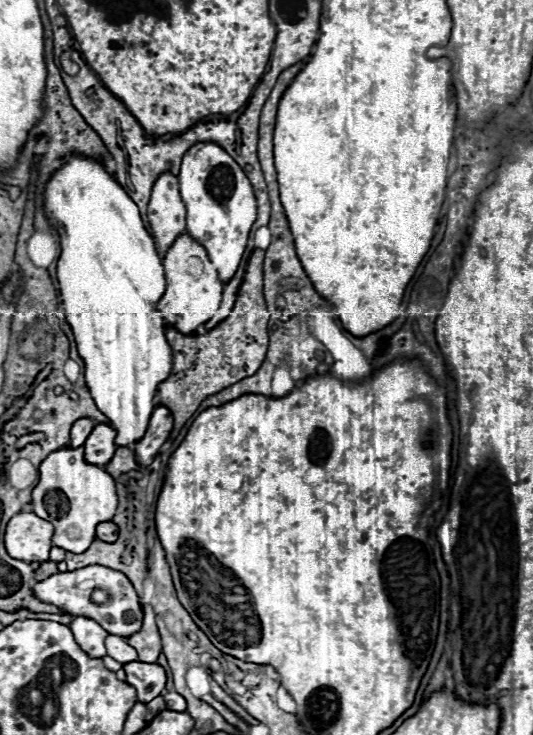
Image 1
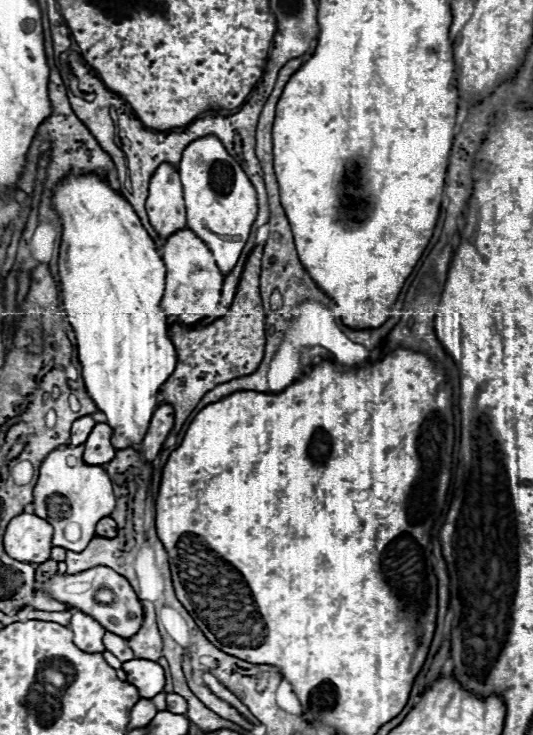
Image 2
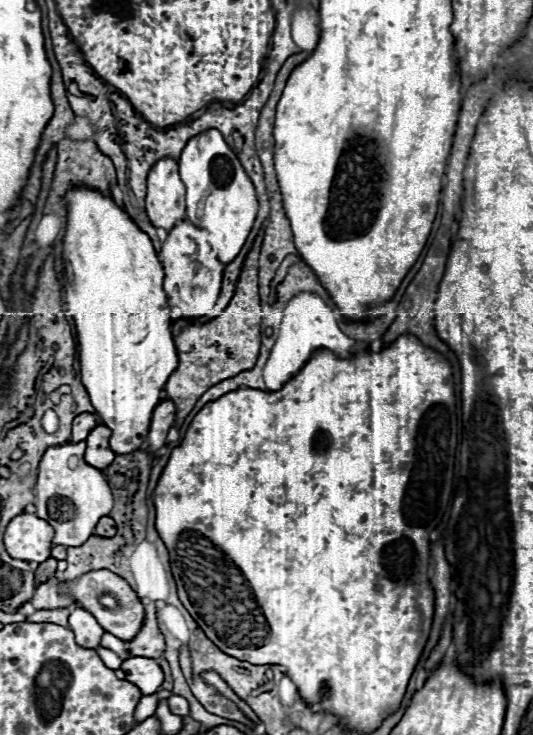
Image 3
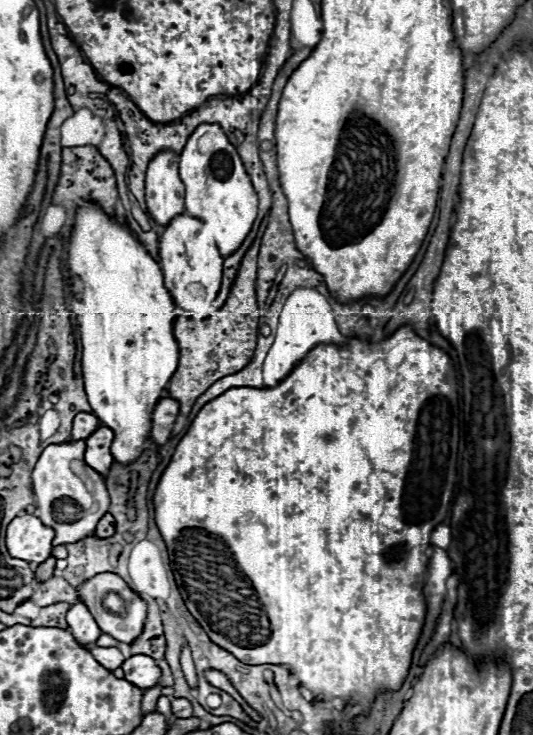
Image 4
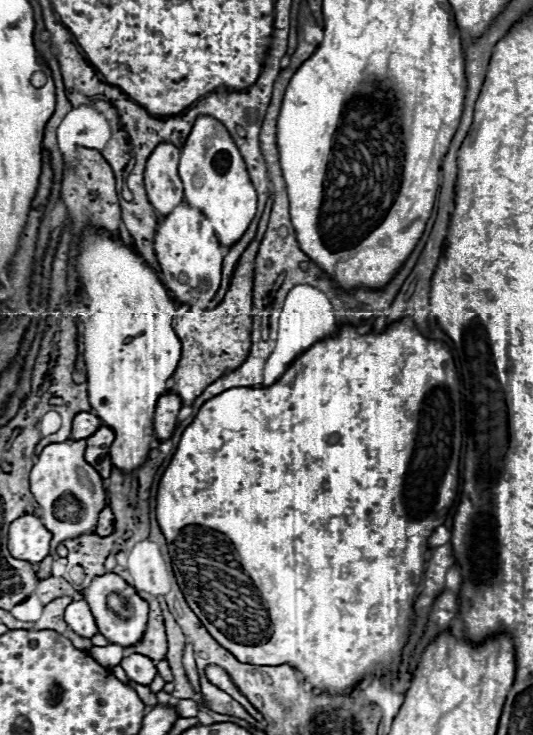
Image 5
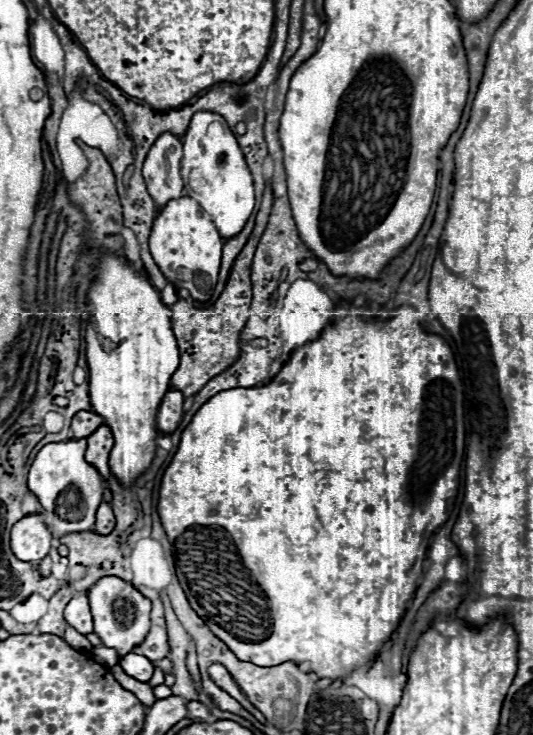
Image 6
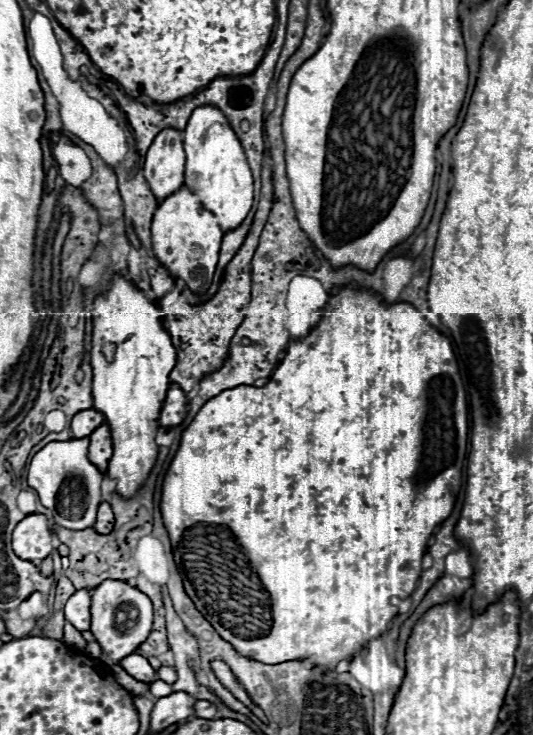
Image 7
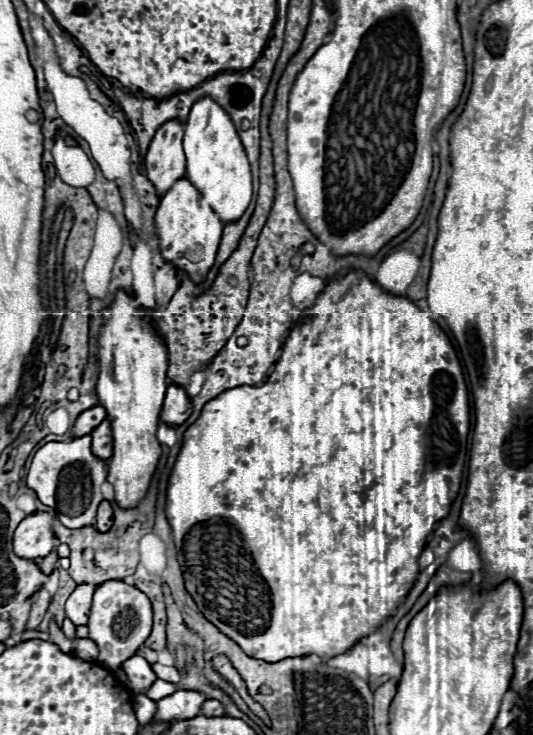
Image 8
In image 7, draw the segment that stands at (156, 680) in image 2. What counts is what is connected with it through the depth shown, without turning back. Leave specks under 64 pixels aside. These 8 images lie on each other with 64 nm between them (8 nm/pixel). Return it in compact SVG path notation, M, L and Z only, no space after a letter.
M130 654L126 656L126 660L120 662L120 666L132 676L136 678L138 682L144 682L144 684L152 684L156 680L156 670L148 664L148 660L140 654Z

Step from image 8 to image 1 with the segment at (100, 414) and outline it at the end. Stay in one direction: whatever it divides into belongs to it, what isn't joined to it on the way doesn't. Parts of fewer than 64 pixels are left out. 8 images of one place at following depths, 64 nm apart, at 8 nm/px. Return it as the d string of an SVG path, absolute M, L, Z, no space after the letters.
M80 418L74 422L72 426L72 442L70 448L78 448L86 442L86 438L90 436L90 432L94 430L94 422L90 418Z

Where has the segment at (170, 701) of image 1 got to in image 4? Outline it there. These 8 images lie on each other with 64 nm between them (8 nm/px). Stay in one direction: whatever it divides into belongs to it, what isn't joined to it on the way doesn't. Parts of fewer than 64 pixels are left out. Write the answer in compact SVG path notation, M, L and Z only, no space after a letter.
M172 698L172 712L176 718L192 718L194 716L192 704L182 698Z

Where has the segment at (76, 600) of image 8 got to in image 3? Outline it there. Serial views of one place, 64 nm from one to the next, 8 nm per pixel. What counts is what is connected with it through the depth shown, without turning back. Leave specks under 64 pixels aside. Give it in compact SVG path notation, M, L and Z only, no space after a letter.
M76 606L70 616L68 616L68 624L70 624L70 630L74 632L76 636L76 642L82 646L82 648L98 648L100 646L100 638L104 634L102 626L94 620L94 616L90 616L90 612L86 612L84 608Z

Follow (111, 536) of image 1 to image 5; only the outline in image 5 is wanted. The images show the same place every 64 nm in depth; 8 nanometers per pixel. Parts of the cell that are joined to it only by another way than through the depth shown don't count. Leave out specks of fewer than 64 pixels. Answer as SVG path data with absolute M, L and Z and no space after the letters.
M106 506L98 516L98 524L96 524L94 532L98 536L108 536L108 534L112 534L112 530L114 530L114 516L112 516L112 510Z

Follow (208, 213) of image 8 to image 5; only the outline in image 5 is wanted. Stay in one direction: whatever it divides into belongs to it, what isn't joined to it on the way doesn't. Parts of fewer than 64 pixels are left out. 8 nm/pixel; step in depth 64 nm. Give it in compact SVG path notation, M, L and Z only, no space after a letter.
M186 202L178 204L156 226L154 254L162 268L164 284L168 284L174 290L176 302L196 312L204 312L208 308L220 286L220 270L224 258L222 250L226 248L216 238L210 220L200 210L188 206Z

